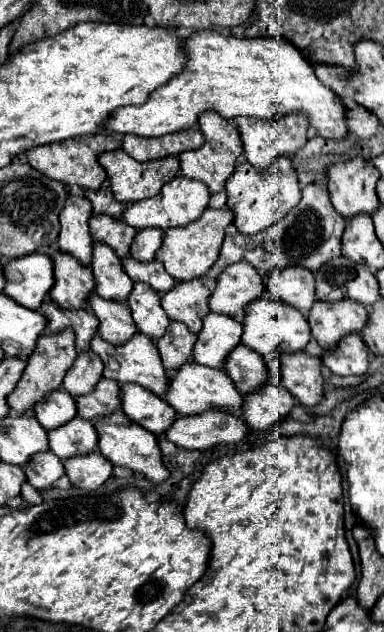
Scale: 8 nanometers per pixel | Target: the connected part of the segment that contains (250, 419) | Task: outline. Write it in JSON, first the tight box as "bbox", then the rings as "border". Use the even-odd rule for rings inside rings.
{"bbox":[242,383,294,431],"border":[[[268,383],[264,389],[260,389],[260,393],[254,393],[254,397],[244,397],[242,419],[250,429],[266,431],[276,421],[286,417],[292,407],[294,399],[288,389],[284,389],[284,385]]]}

